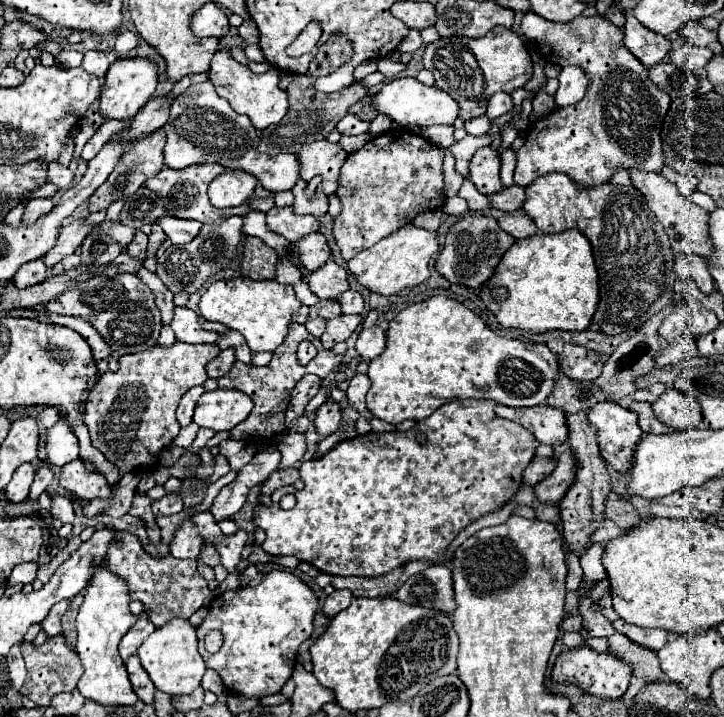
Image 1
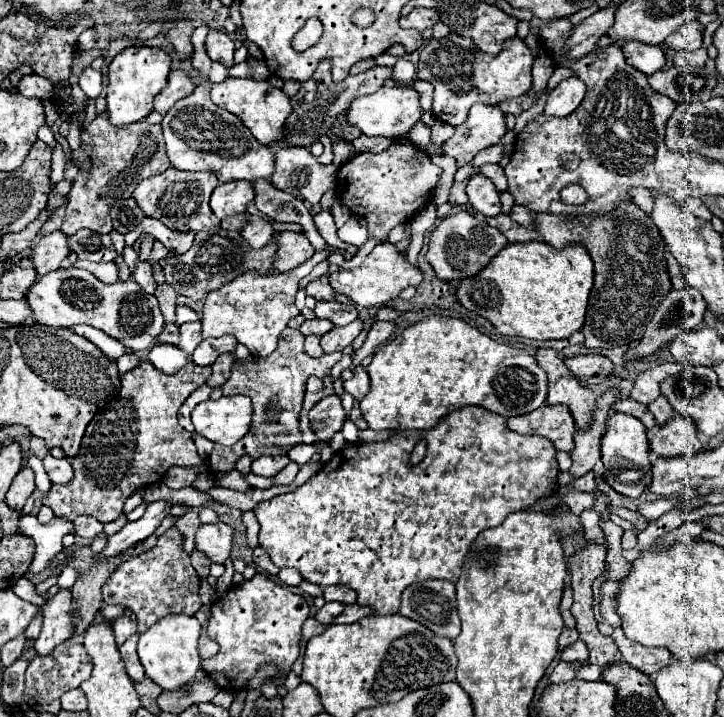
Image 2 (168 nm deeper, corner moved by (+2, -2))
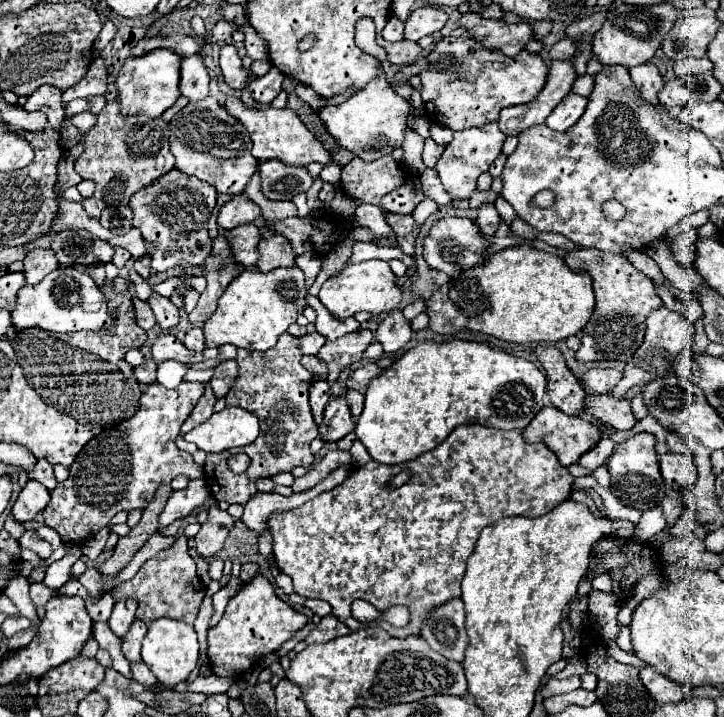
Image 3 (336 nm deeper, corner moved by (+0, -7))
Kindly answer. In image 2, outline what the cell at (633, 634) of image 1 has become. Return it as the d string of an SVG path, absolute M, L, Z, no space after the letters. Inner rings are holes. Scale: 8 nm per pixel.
M620 627L614 629L614 643L618 645L618 651L622 653L622 659L624 659L628 665L632 665L634 669L646 673L648 677L654 677L660 669L668 667L668 665L674 661L674 657L670 655L670 651L664 649L664 647L654 647L654 649L650 649L650 647L644 647L644 645L640 645L640 643L632 643L632 641L622 633Z

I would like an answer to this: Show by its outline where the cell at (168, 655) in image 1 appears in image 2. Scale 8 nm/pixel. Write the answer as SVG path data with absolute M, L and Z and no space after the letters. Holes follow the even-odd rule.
M166 615L158 623L154 623L146 633L140 635L138 641L138 655L146 675L168 691L180 689L190 679L194 679L196 671L200 669L200 657L196 649L198 635L200 635L200 623L196 621L196 617Z

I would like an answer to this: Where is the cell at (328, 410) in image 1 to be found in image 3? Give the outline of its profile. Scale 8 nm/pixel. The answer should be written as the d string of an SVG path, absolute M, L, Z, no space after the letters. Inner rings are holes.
M334 398L326 406L324 420L320 426L320 438L324 442L336 442L354 430L354 420L346 398Z

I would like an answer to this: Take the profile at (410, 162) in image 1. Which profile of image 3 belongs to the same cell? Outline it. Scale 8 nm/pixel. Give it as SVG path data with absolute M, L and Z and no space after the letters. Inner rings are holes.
M384 154L374 162L364 162L356 156L342 168L340 188L354 200L382 208L382 198L406 184L408 178L410 174L392 158L392 154Z

